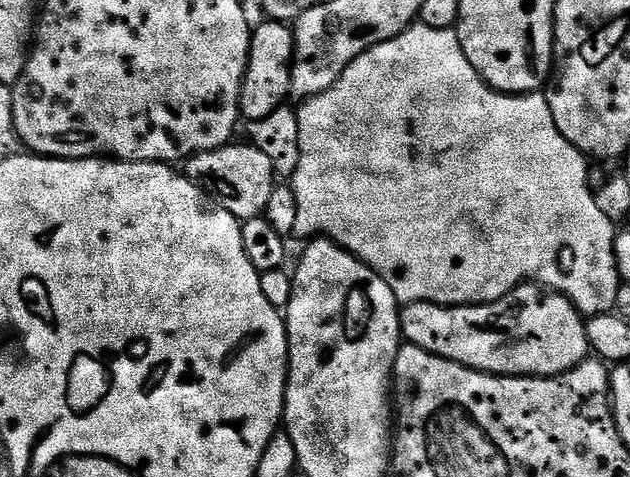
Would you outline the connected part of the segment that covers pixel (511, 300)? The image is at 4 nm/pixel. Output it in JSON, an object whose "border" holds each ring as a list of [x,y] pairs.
{"border":[[[519,285],[495,299],[476,303],[443,303],[440,299],[412,299],[404,307],[404,335],[432,353],[443,355],[487,375],[558,375],[585,362],[592,353],[586,323],[577,307],[557,293],[538,295],[529,286]]]}

